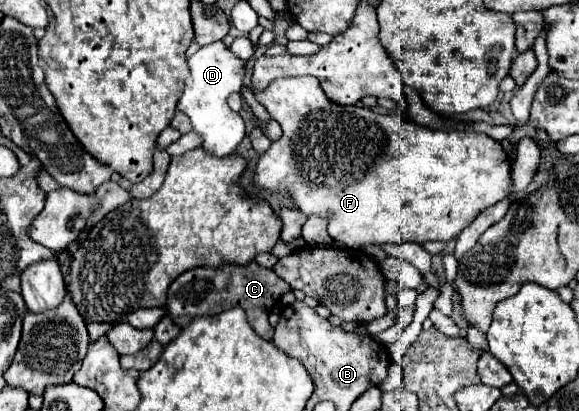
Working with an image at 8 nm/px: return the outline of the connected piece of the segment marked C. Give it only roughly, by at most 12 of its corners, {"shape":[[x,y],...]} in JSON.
{"shape":[[255,261],[197,267],[167,289],[181,329],[241,307],[265,341],[291,287]]}

